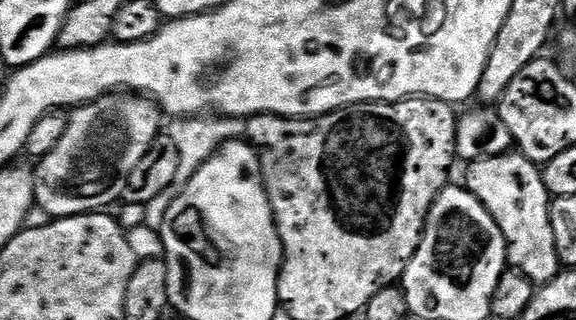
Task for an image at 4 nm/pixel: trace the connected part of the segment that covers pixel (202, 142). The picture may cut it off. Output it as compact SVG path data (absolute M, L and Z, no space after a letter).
M206 114L201 118L178 118L171 124L174 125L168 128L168 135L172 138L172 142L176 142L176 150L180 154L180 166L176 166L176 178L172 178L172 186L168 186L168 190L156 194L156 198L152 198L152 202L146 204L145 224L138 228L129 229L128 235L132 254L137 256L139 261L152 260L163 255L162 233L159 229L161 229L164 218L168 214L168 206L172 206L172 202L182 193L184 186L188 186L192 174L196 174L196 170L200 170L200 166L204 166L204 162L221 144L226 144L229 140L239 139L244 132L244 124L241 119L223 118L217 114Z

